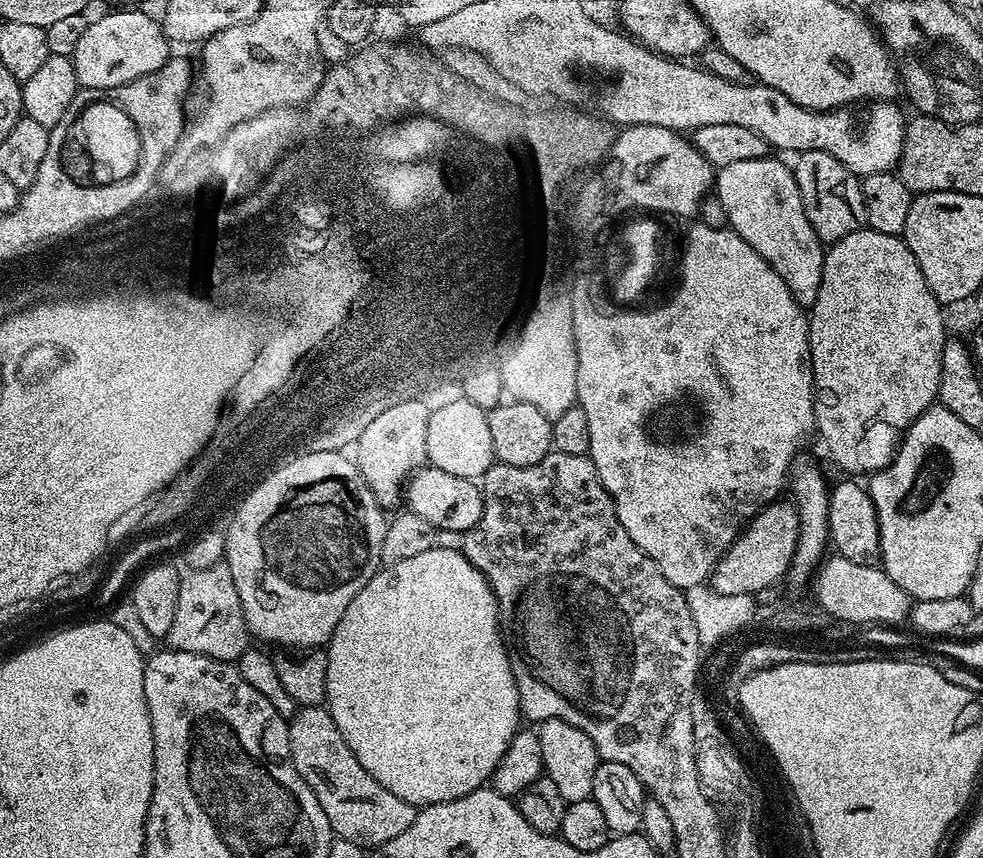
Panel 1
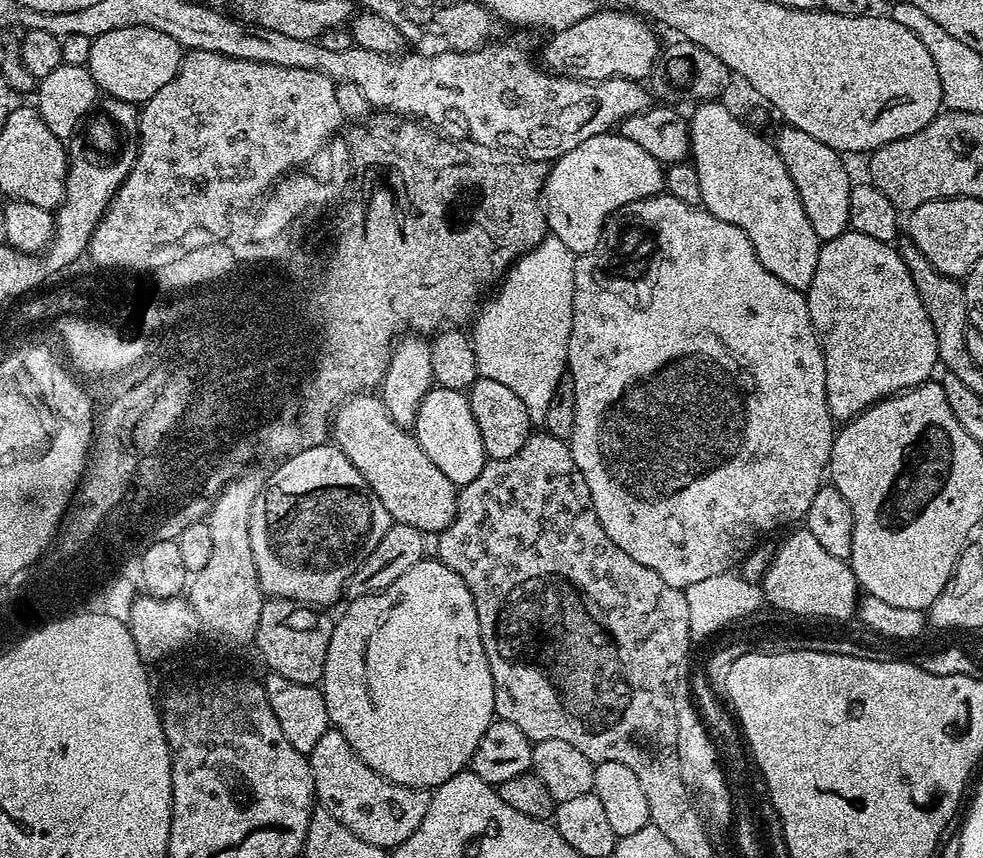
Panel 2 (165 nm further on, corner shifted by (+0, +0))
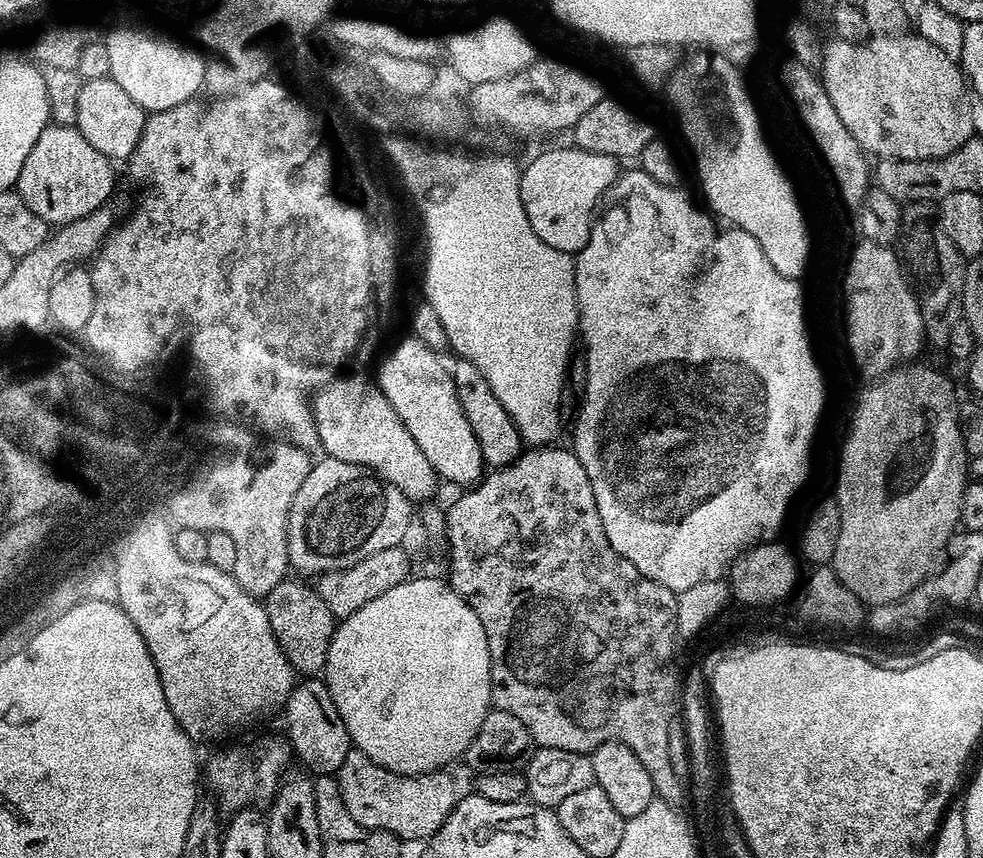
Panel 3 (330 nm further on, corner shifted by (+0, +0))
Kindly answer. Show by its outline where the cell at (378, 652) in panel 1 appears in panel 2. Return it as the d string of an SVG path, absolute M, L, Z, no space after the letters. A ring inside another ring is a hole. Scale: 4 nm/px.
M425 558L414 566L410 566L410 570L406 570L406 574L402 574L402 578L398 578L386 590L376 592L373 596L358 598L347 606L349 608L336 620L334 634L330 634L330 650L326 650L322 691L326 698L329 725L335 731L340 732L342 738L346 738L346 742L350 742L354 754L358 754L358 758L362 758L362 762L366 762L366 766L370 766L370 770L374 770L384 777L389 784L435 790L442 782L454 778L454 774L463 772L469 767L482 734L486 734L486 730L492 725L496 716L494 682L482 646L474 598L466 586L466 582L462 582L458 573L450 570L438 558Z

